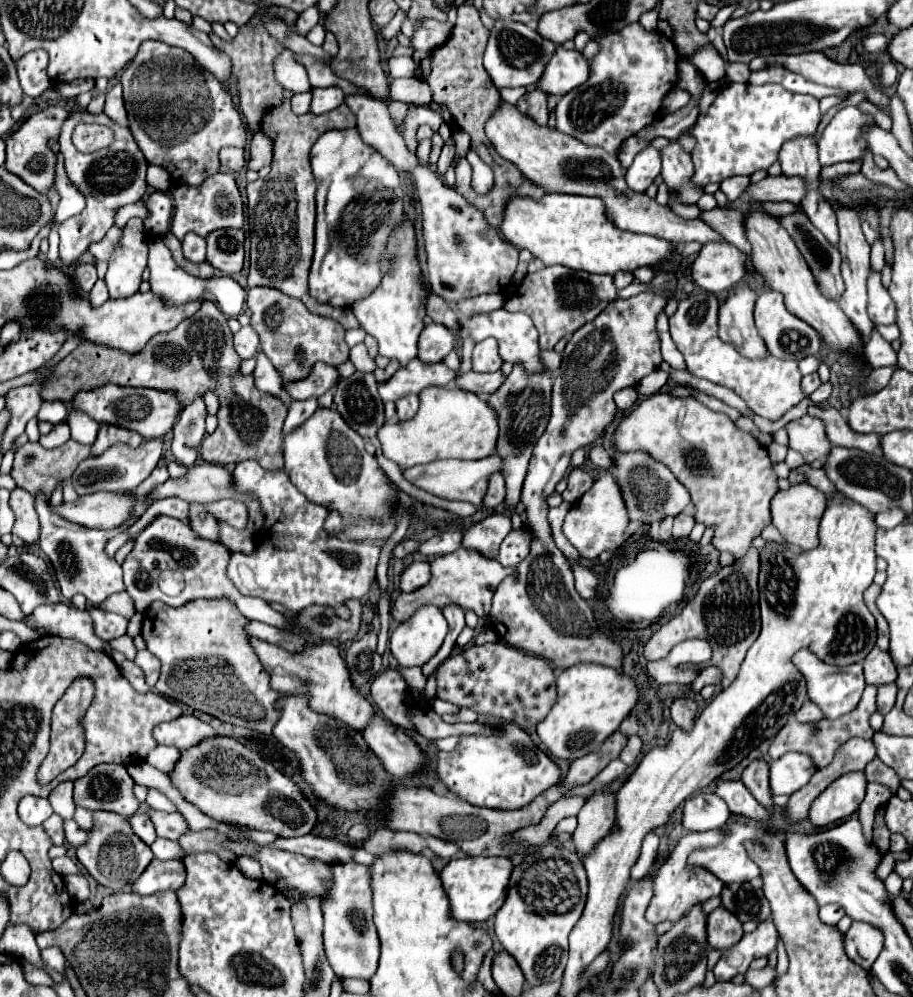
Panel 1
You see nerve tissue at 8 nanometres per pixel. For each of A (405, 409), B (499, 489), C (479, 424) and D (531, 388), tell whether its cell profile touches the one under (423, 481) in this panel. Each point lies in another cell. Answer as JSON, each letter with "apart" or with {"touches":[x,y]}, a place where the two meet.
{"A":"apart","B":{"touches":[488,485]},"C":{"touches":[449,458]},"D":{"touches":[502,461]}}

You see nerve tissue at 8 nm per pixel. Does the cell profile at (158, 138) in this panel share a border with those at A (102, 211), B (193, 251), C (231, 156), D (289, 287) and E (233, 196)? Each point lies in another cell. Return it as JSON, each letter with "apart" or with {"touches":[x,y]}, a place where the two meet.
{"A":{"touches":[138,146]},"B":"apart","C":{"touches":[228,146]},"D":{"touches":[242,116]},"E":{"touches":[195,185]}}

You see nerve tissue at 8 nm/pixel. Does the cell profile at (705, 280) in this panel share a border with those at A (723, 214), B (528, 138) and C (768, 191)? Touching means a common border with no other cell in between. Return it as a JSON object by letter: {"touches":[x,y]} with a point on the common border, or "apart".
{"A":{"touches":[736,247]},"B":{"touches":[712,240]},"C":"apart"}

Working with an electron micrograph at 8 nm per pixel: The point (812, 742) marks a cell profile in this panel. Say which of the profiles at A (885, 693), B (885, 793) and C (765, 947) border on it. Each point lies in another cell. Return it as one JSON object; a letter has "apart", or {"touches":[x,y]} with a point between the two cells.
{"A":{"touches":[875,700]},"B":"apart","C":"apart"}

